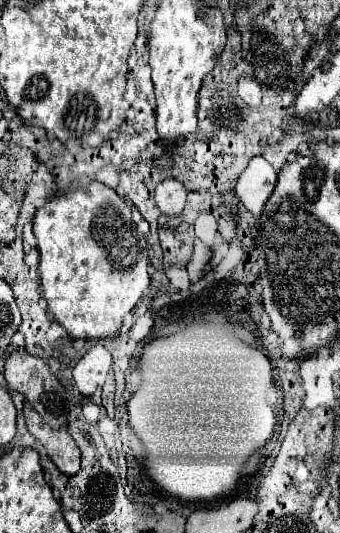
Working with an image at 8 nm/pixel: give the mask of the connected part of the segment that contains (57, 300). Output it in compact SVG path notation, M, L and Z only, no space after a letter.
M90 181L86 189L68 189L62 195L48 199L34 215L34 237L40 251L40 279L42 293L48 301L48 309L54 313L72 339L100 339L116 335L122 327L124 315L134 309L142 293L150 285L148 275L148 243L138 233L132 221L132 211L126 201L110 187Z

